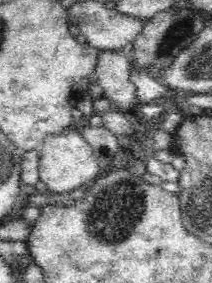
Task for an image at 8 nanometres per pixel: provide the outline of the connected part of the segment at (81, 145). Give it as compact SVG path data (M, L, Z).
M78 128L65 129L59 135L45 137L40 148L38 171L40 180L47 186L50 196L68 195L92 181L100 174L100 166L94 157L94 150L83 138Z

